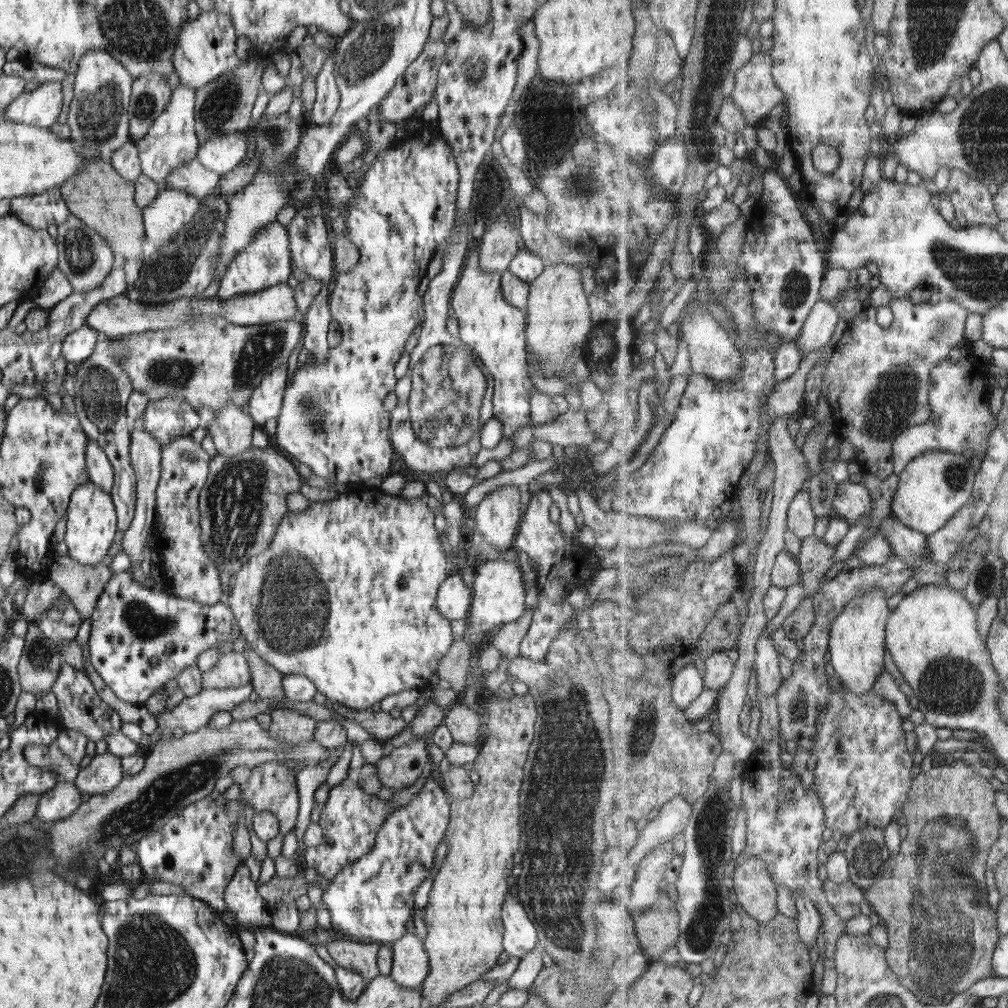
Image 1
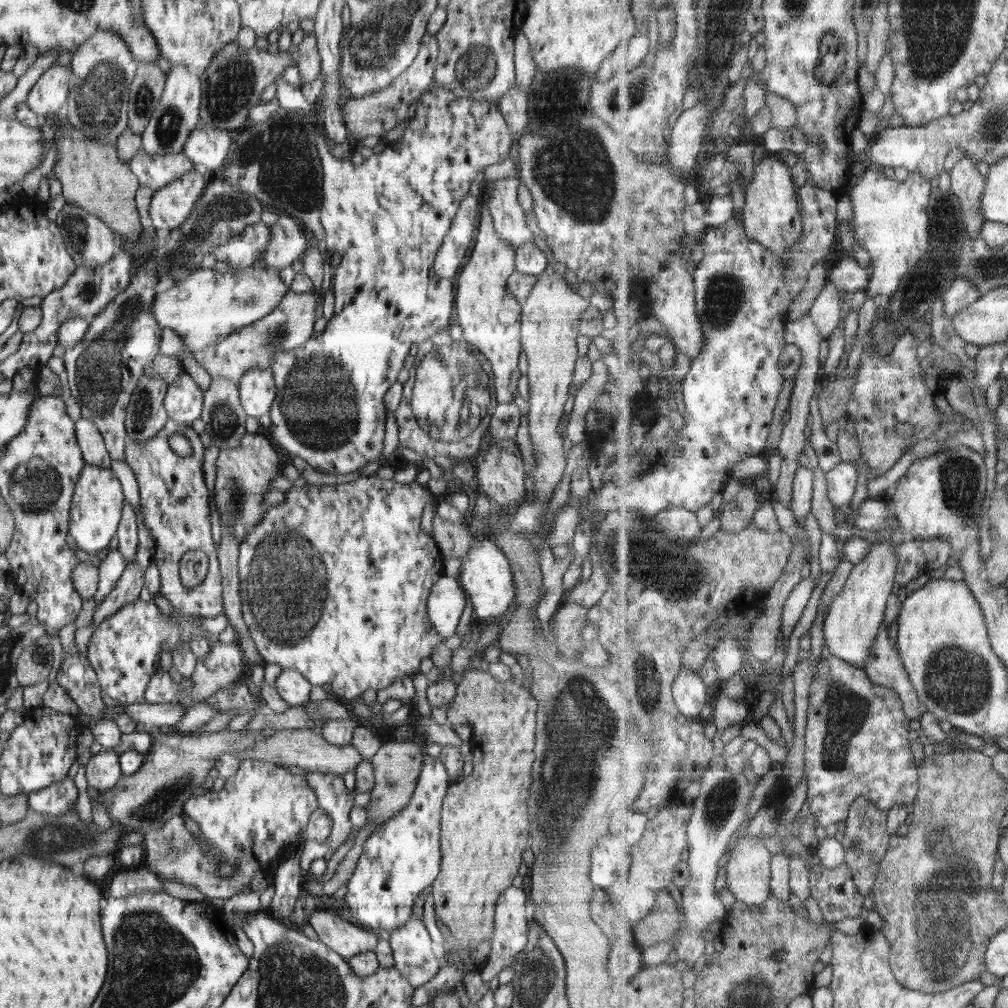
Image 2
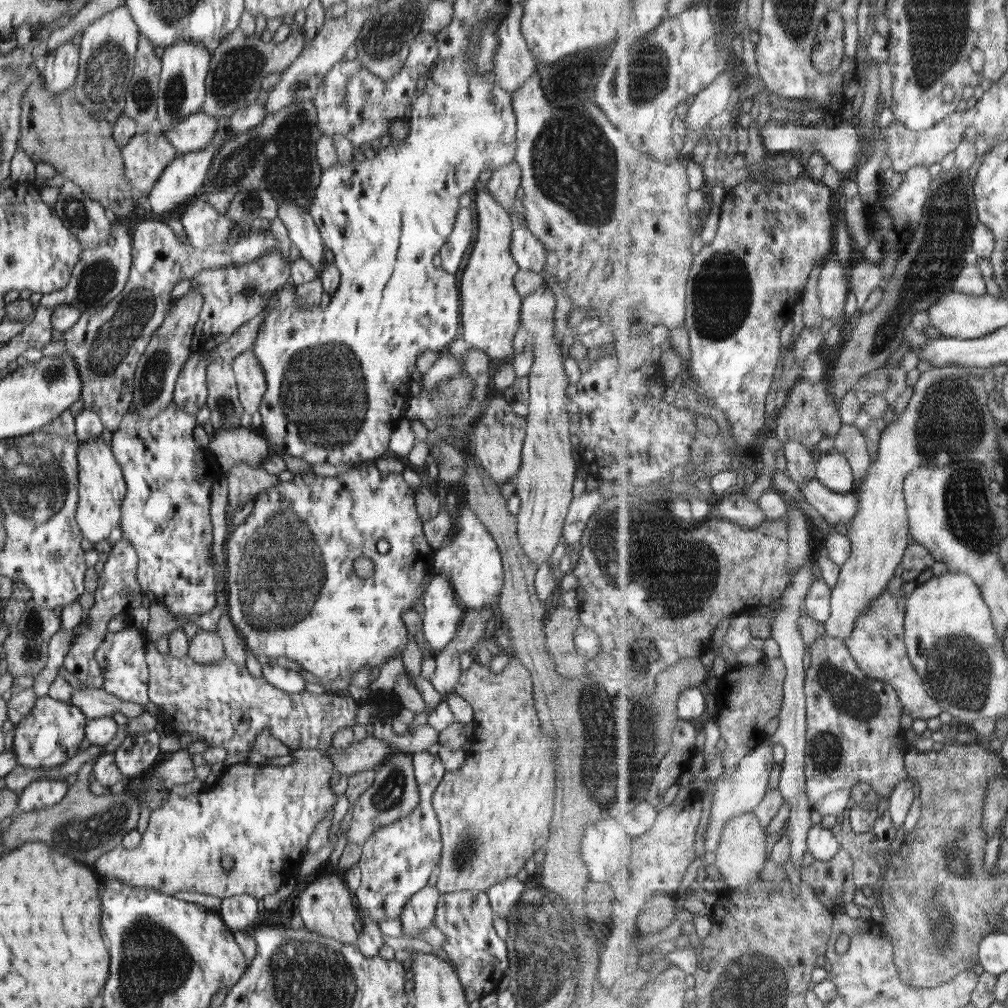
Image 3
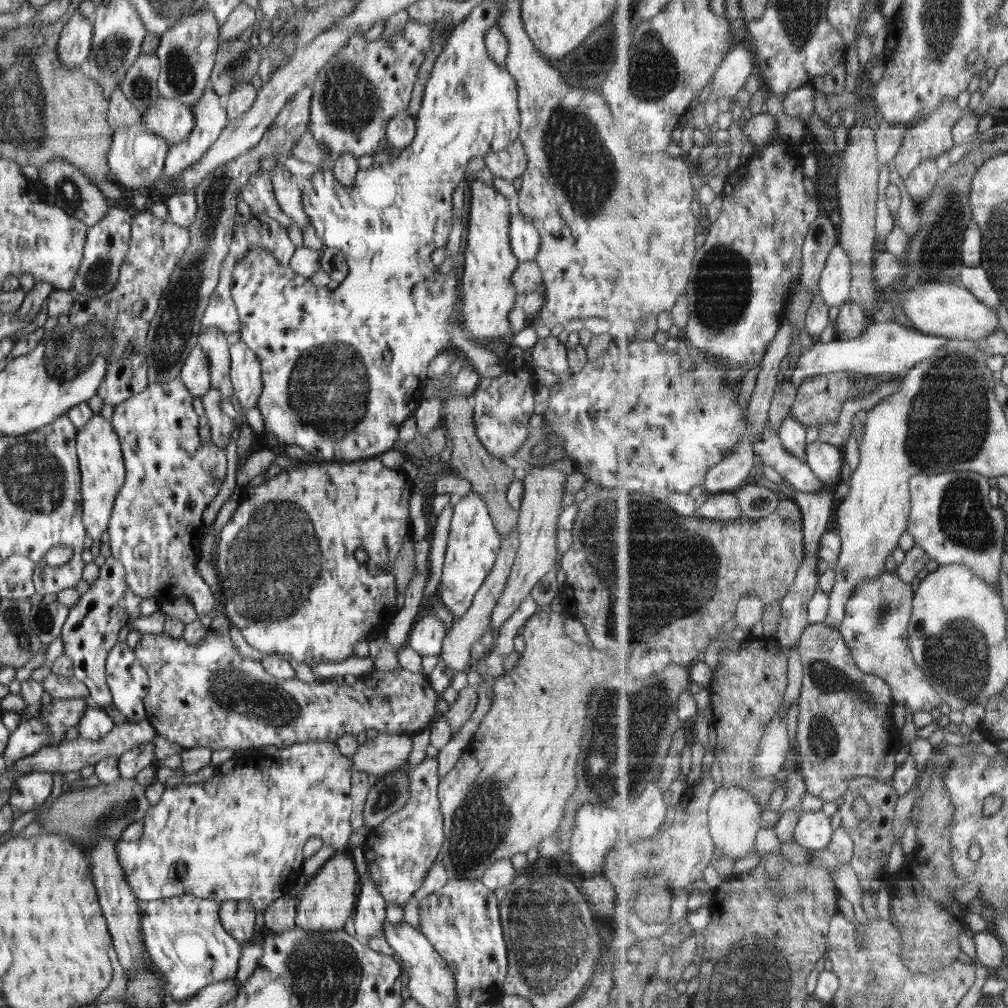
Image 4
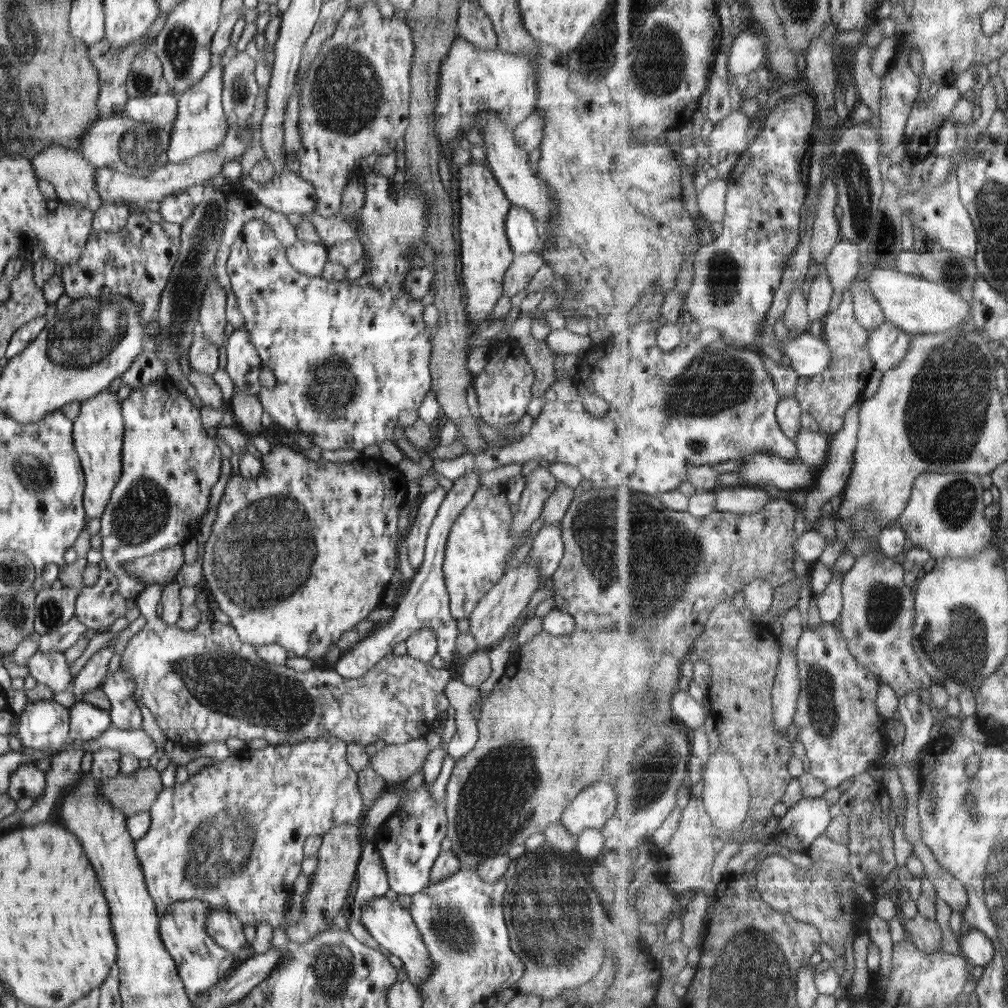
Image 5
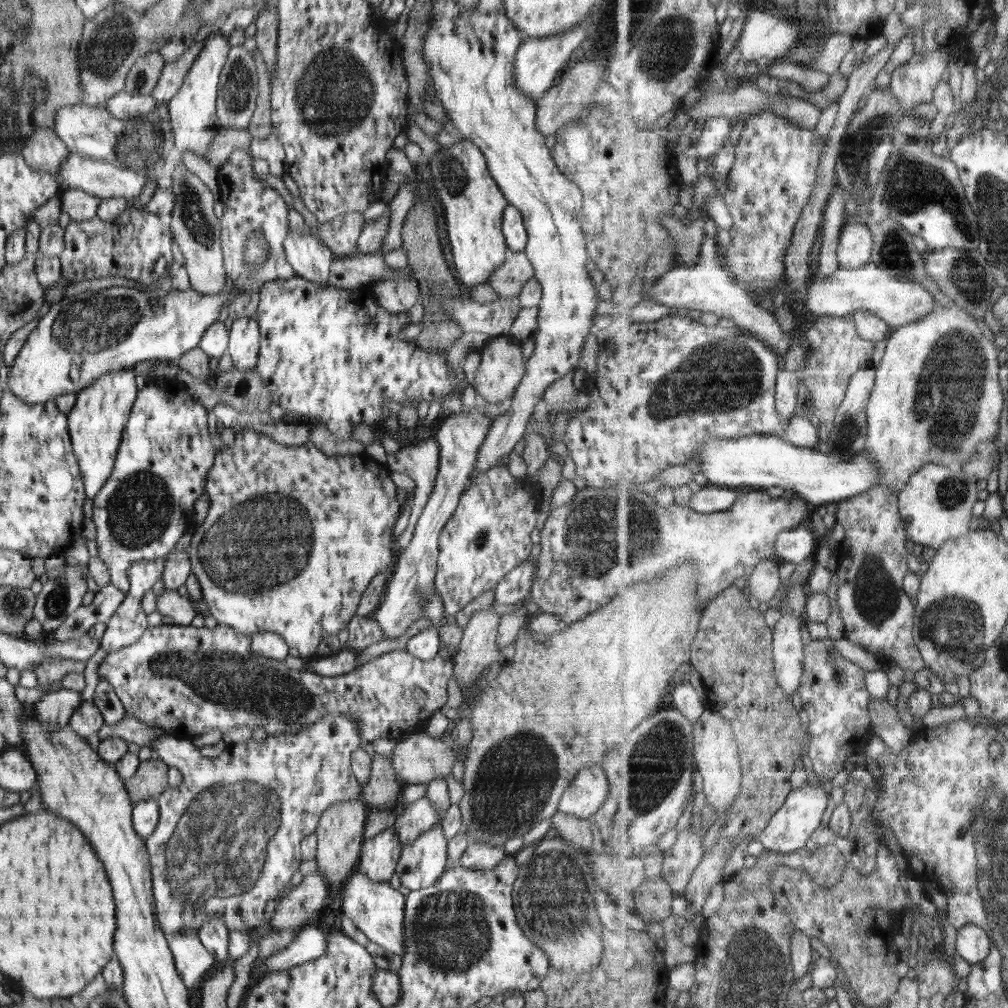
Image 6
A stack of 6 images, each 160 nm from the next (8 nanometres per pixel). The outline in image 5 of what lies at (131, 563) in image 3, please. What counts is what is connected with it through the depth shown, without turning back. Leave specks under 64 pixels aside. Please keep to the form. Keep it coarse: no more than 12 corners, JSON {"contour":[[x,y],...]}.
{"contour":[[114,571],[77,591],[73,616],[88,630],[112,627],[126,613]]}

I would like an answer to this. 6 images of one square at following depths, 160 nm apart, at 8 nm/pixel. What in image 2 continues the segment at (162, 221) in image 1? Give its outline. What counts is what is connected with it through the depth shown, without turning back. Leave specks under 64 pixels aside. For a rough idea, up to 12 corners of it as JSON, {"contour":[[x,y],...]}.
{"contour":[[194,168],[153,192],[151,229],[190,217],[209,178]]}

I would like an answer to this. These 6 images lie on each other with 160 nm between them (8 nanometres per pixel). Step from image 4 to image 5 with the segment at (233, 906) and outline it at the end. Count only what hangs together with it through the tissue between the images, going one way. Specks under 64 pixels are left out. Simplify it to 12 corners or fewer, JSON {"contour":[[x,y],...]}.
{"contour":[[212,910],[207,931],[234,954],[246,943],[243,922],[232,912]]}

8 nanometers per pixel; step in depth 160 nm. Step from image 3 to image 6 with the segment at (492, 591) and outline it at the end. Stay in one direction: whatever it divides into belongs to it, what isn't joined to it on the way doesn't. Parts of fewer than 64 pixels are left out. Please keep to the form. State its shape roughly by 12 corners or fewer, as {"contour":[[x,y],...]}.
{"contour":[[497,464],[440,531],[455,615],[532,552],[539,489]]}

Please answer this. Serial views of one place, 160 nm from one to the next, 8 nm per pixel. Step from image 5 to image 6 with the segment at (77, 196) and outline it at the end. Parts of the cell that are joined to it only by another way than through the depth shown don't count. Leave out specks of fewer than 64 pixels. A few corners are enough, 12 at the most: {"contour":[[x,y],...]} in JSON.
{"contour":[[37,128],[20,152],[31,168],[56,176],[68,147]]}

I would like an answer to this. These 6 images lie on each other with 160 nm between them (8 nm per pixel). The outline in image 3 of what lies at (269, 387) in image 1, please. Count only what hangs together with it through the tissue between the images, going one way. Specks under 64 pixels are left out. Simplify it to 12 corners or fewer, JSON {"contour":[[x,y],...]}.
{"contour":[[248,349],[234,359],[241,405],[252,415],[267,389],[261,362]]}

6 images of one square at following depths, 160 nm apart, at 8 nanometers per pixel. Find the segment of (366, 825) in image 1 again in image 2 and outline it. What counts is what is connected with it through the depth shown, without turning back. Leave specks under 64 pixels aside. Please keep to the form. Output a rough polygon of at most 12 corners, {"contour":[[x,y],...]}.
{"contour":[[306,771],[319,808],[332,819],[323,845],[303,851],[309,861],[336,851],[349,839],[355,790],[342,775]]}

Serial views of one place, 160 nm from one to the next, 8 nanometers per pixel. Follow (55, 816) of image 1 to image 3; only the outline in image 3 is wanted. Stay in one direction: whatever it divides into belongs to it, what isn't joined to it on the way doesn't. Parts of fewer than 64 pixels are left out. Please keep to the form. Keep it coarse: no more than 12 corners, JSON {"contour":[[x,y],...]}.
{"contour":[[66,781],[31,782],[19,795],[18,812],[59,804]]}

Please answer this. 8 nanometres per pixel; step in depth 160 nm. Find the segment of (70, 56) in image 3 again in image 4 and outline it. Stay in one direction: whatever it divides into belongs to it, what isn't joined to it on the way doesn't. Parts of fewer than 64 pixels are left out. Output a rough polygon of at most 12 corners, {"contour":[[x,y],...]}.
{"contour":[[78,13],[57,42],[63,66],[80,66],[91,53],[93,26]]}

